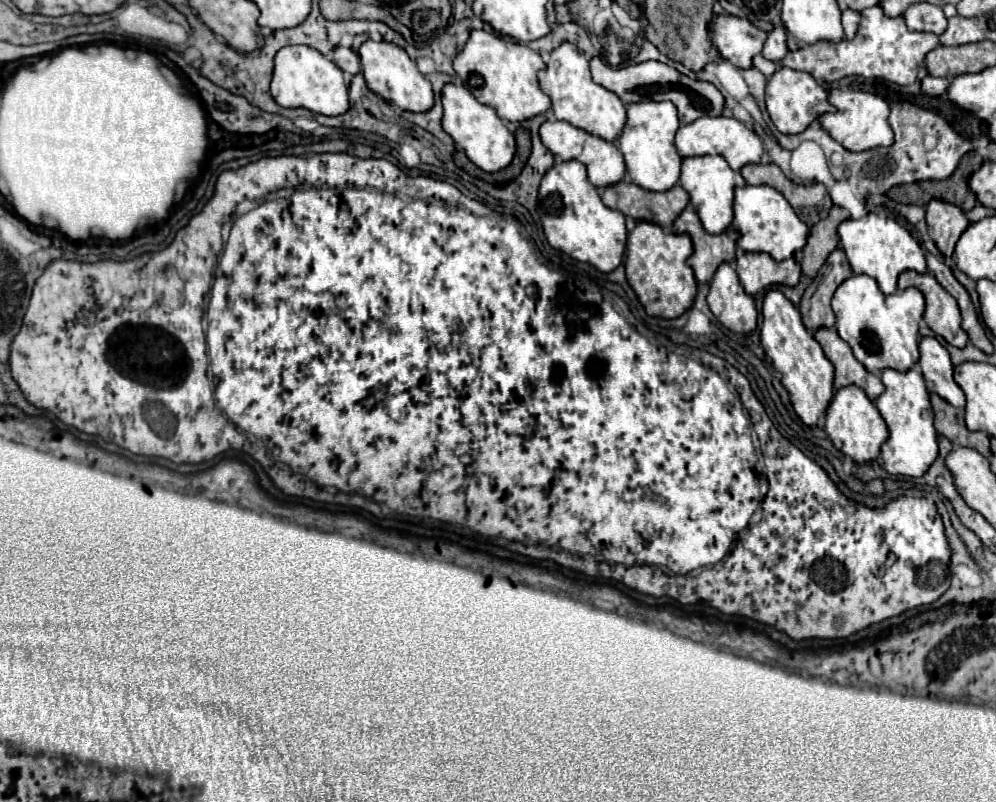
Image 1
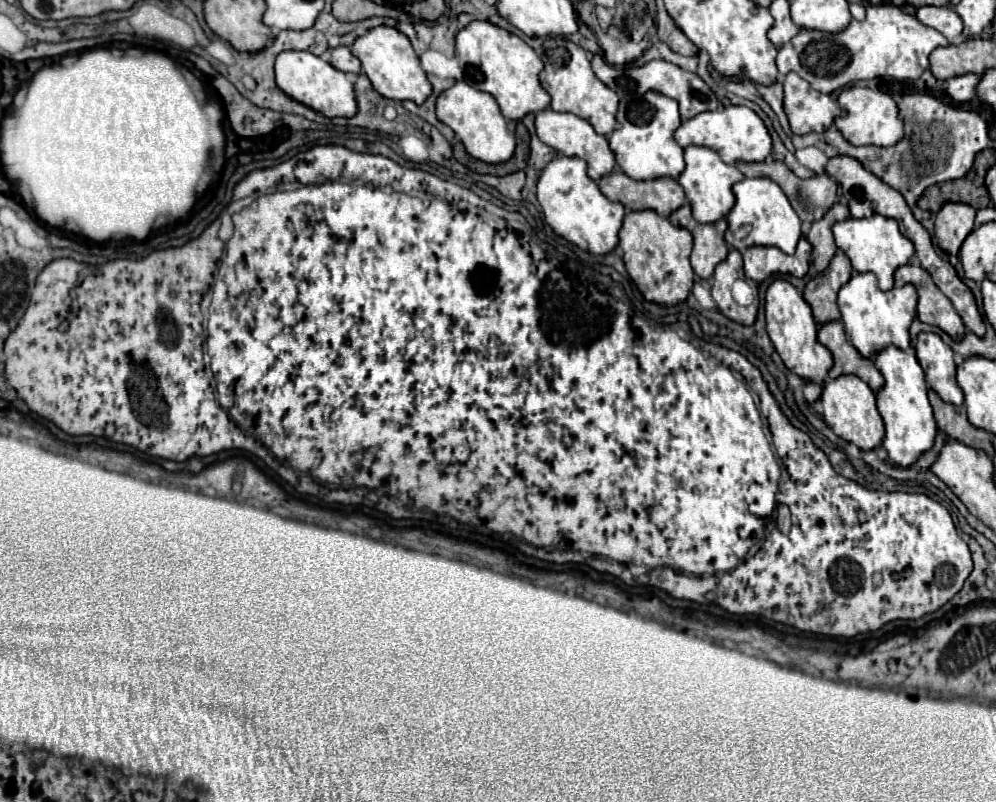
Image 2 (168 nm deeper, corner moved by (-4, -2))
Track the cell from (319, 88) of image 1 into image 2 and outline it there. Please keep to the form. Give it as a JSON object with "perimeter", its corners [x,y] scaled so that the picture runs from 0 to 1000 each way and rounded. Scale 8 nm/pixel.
{"perimeter":[[[283,64],[277,74],[277,103],[287,118],[313,133],[315,138],[327,146],[355,146],[357,143],[355,103],[351,101],[351,96],[309,64]]]}

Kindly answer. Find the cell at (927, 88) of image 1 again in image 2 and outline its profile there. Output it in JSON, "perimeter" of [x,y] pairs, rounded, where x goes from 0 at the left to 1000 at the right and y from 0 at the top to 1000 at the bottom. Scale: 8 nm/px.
{"perimeter":[[[972,91],[972,94],[964,94],[964,96],[956,96],[952,99],[952,118],[962,126],[962,128],[970,128],[974,123],[980,121],[980,106],[984,103],[984,94]]]}

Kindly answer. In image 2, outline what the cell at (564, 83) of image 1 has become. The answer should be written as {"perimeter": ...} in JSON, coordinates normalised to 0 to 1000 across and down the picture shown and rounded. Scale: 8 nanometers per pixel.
{"perimeter":[[[548,46],[544,56],[544,76],[546,86],[542,91],[542,103],[554,121],[552,133],[556,138],[572,138],[576,143],[582,143],[596,158],[598,166],[612,168],[618,161],[620,118],[610,111],[602,99],[598,99],[592,84],[590,66],[582,56],[566,46]]]}

